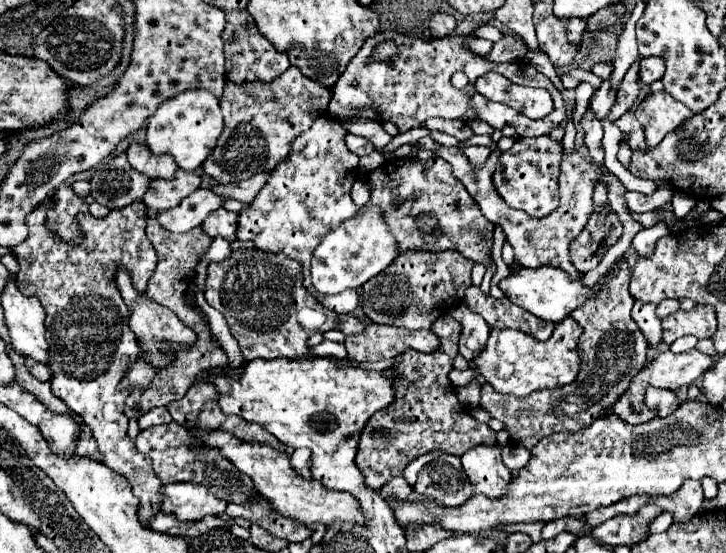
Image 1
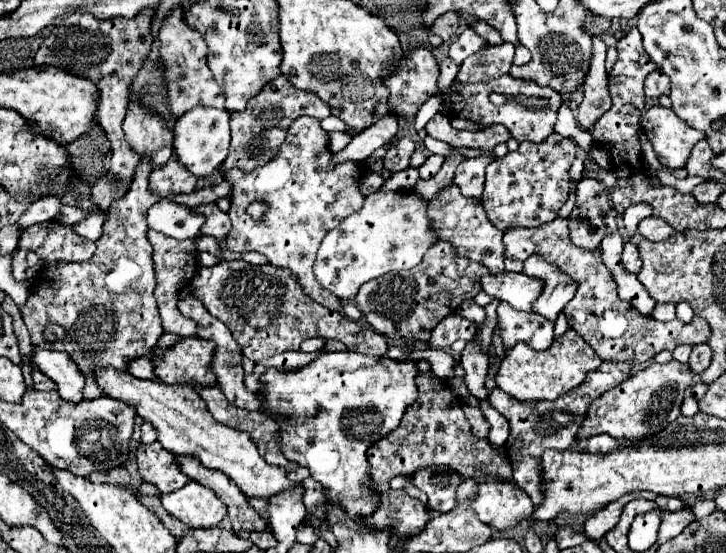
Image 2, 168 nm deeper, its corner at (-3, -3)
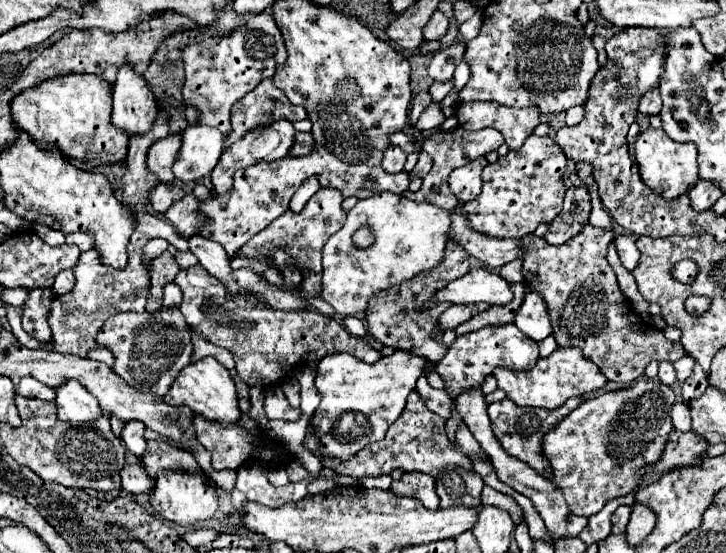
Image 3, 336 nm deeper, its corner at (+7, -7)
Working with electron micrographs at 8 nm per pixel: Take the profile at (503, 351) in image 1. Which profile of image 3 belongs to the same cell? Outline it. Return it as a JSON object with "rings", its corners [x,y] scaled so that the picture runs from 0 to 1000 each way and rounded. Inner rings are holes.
{"rings":[[[769,627],[758,646],[741,649],[741,656],[730,671],[705,671],[700,664],[683,664],[680,682],[686,689],[686,700],[694,703],[700,722],[711,732],[744,736],[758,743],[777,732],[785,718],[802,718],[807,711],[829,703],[837,693],[837,685],[826,678],[826,667],[815,653],[804,649],[796,627]]]}

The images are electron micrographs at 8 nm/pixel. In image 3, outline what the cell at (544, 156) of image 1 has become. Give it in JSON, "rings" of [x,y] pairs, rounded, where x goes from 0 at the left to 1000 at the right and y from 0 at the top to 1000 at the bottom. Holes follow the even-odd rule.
{"rings":[[[730,244],[722,262],[675,295],[664,309],[664,349],[656,363],[636,374],[650,414],[672,429],[716,432],[730,425],[744,403],[760,403],[774,378],[780,338],[774,316],[780,309],[780,280],[758,248]]]}

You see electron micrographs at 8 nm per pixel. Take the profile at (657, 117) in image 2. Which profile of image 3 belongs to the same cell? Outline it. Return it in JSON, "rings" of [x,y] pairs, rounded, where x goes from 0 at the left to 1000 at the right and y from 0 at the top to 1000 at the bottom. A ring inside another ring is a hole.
{"rings":[[[893,233],[882,241],[873,259],[873,284],[879,295],[882,324],[898,345],[906,345],[915,360],[926,363],[942,349],[948,349],[961,327],[961,295],[959,295],[959,262],[956,259],[931,259],[920,251],[912,233]]]}

